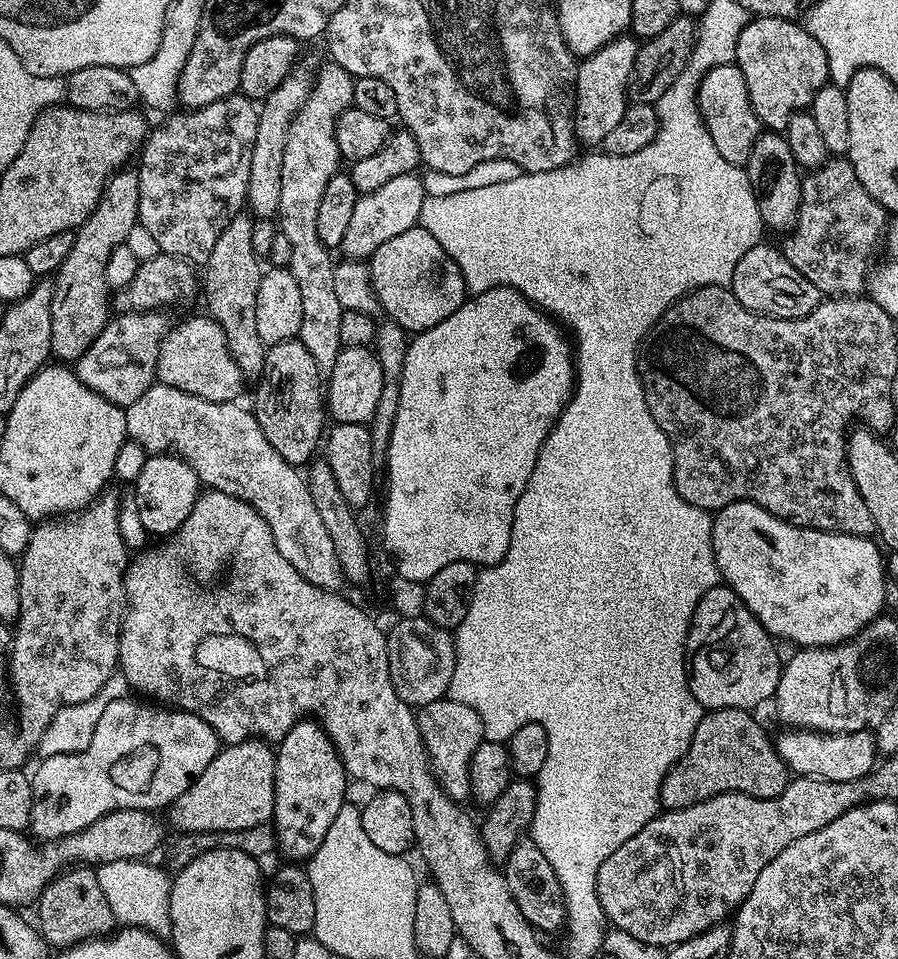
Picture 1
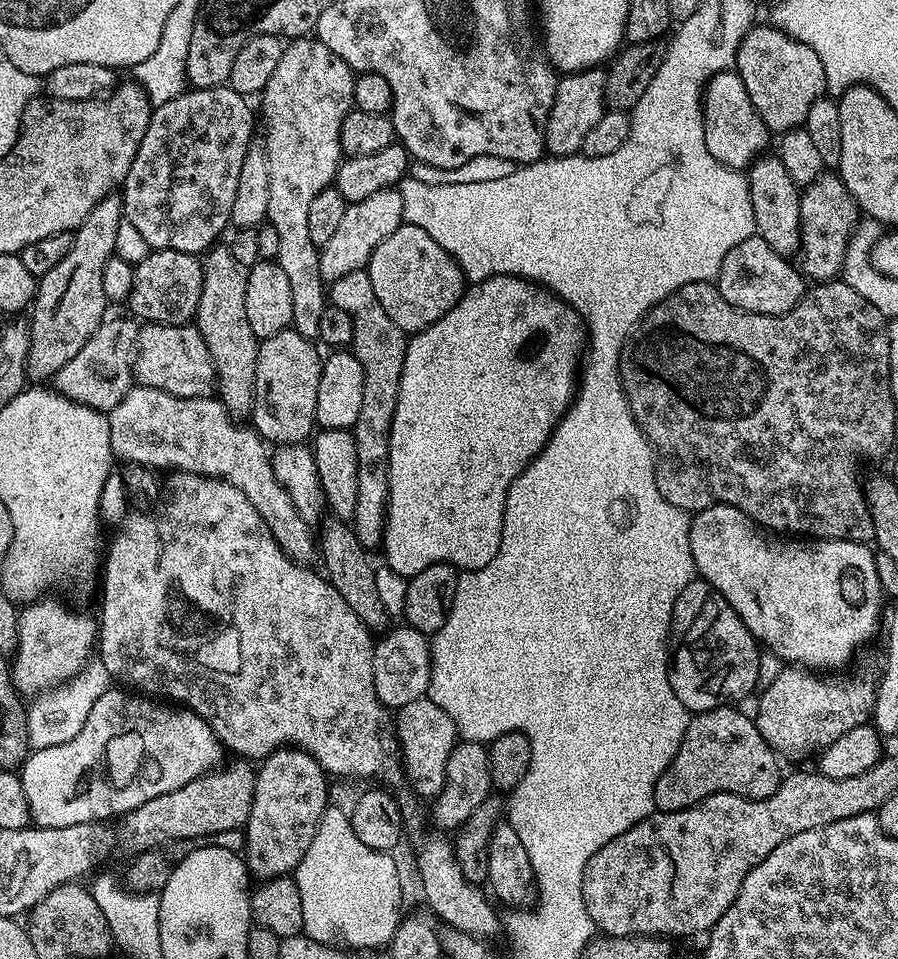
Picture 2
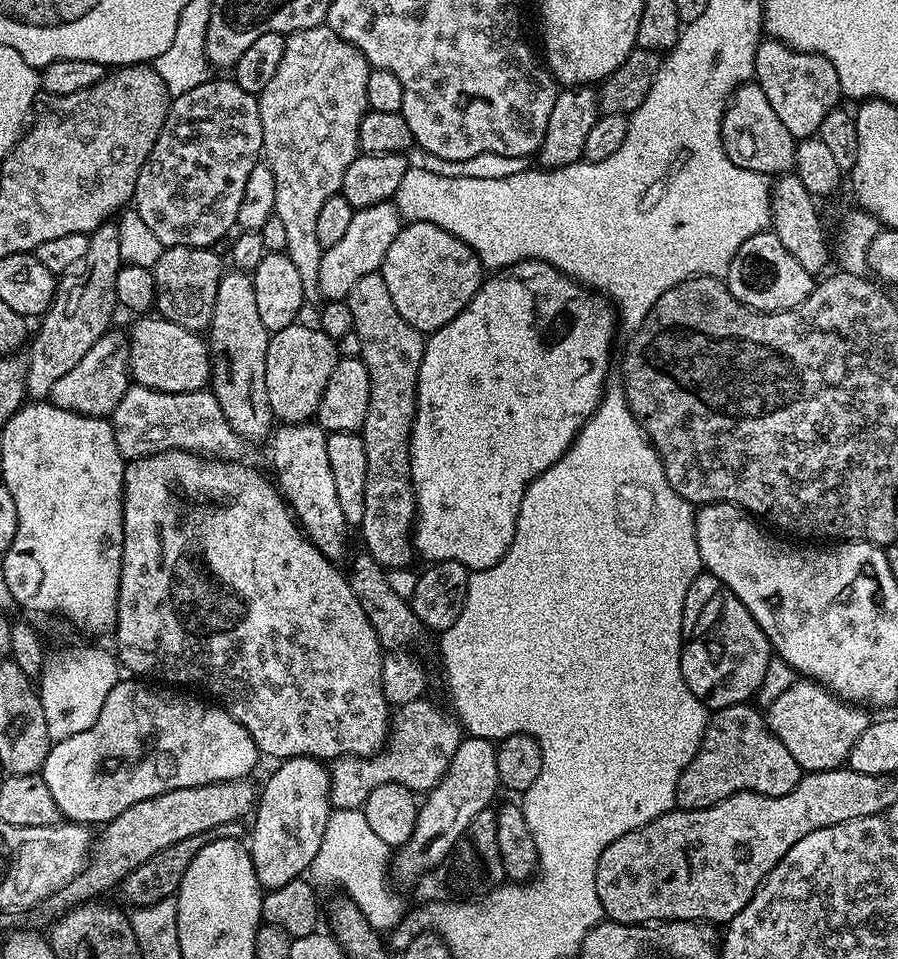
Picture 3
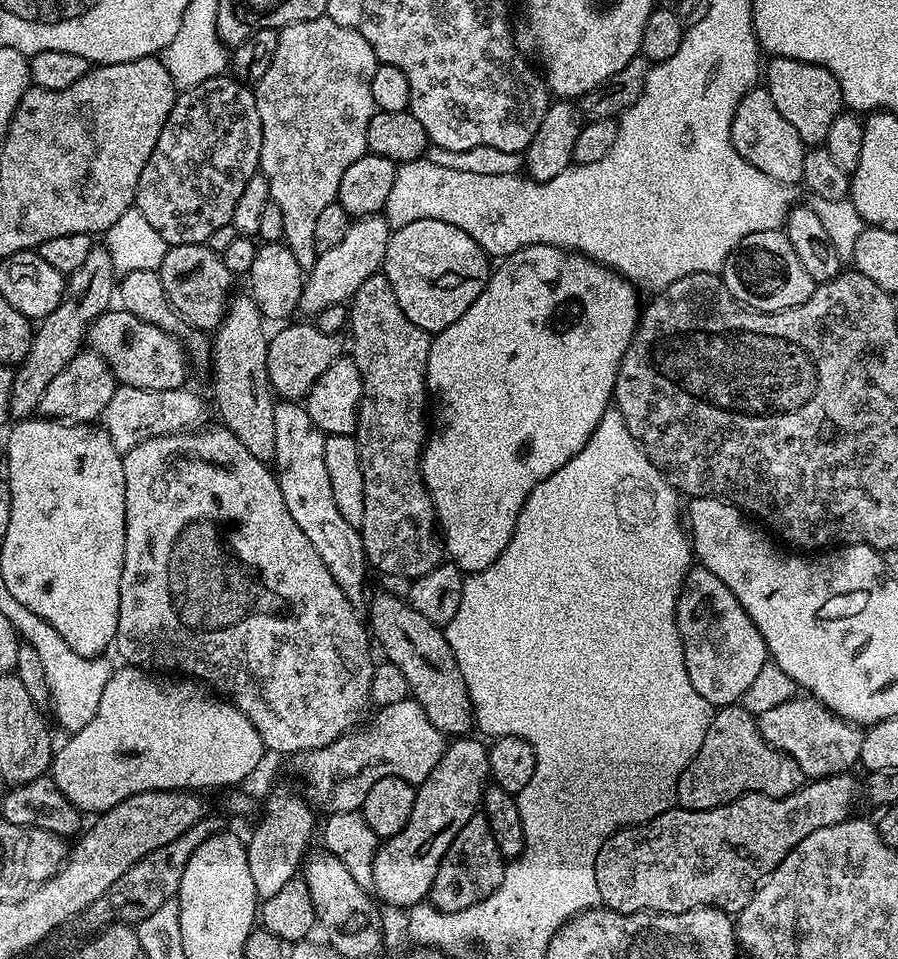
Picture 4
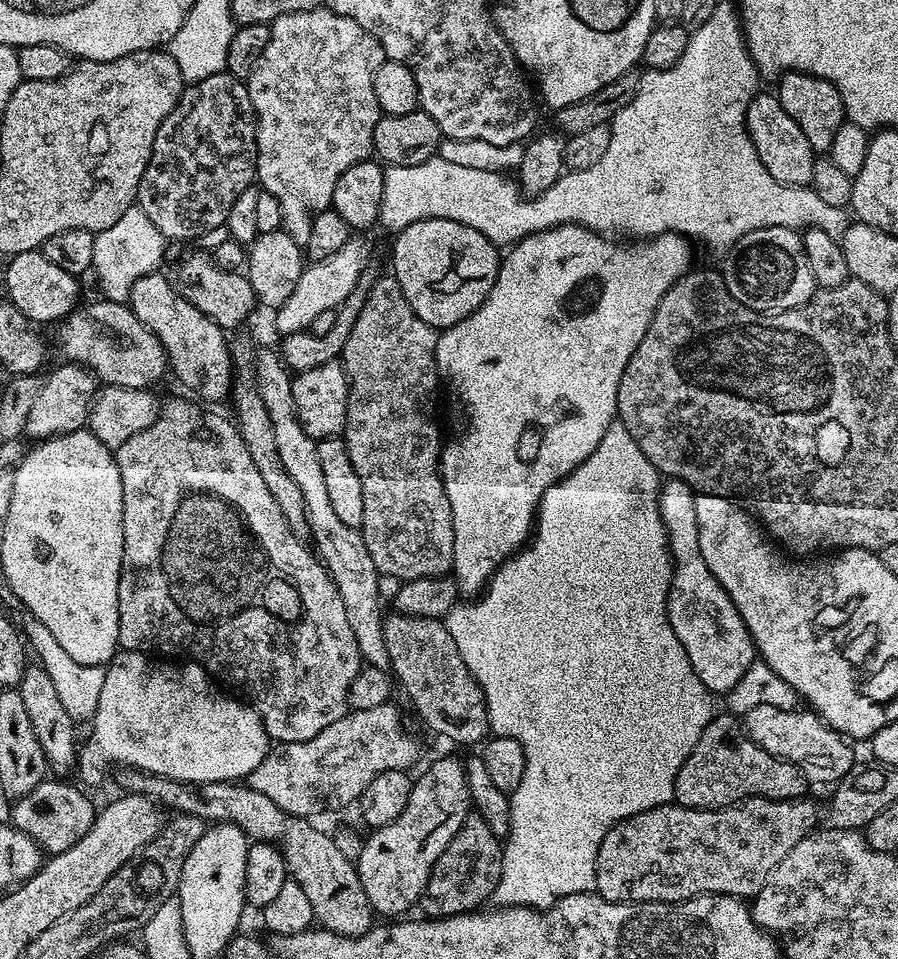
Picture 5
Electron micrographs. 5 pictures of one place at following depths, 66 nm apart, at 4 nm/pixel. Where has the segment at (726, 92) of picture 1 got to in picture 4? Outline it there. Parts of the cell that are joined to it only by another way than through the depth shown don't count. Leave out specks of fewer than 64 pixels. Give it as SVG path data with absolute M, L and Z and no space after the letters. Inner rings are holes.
M767 87L751 88L742 102L738 102L732 123L732 145L746 158L746 162L750 162L750 166L762 170L762 174L770 174L770 178L779 184L795 186L803 181L806 146L802 138L798 138L798 130L794 130L794 126L782 118L778 106L774 106L774 98L770 98Z

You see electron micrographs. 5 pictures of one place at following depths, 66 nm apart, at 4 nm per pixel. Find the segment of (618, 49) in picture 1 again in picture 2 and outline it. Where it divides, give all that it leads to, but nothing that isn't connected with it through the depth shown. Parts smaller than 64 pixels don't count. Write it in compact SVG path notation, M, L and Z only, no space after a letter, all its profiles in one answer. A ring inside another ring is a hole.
M603 67L588 68L584 72L568 74L556 87L556 106L548 116L546 144L553 157L575 156L585 151L590 132L606 113L606 101L610 96L610 76Z

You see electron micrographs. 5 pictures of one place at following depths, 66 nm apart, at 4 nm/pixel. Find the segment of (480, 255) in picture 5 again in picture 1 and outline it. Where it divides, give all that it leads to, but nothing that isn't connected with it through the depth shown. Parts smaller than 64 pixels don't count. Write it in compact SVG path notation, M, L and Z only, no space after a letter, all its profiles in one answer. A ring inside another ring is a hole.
M419 226L398 234L398 238L390 238L390 242L382 242L370 257L370 271L379 307L385 308L395 323L412 334L455 316L466 299L460 267L438 246L438 238Z

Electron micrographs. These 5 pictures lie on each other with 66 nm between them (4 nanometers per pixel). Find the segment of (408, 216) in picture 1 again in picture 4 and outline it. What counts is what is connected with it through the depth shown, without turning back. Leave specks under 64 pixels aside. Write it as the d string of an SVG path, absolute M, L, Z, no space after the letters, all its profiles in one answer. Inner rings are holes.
M383 215L353 219L350 230L346 230L346 238L342 238L338 246L330 246L330 250L319 253L315 266L307 269L304 289L300 295L299 311L315 314L326 310L326 306L347 305L358 290L358 286L362 286L366 278L375 276L381 271L386 258L389 235L388 221Z

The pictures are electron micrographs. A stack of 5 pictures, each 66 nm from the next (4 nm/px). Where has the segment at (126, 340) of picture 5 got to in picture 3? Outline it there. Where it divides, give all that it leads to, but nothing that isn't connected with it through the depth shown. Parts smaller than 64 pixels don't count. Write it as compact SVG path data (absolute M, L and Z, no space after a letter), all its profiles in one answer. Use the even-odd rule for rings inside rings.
M156 314L136 318L132 333L127 333L128 367L130 376L139 387L153 388L159 392L198 392L209 387L212 379L212 357L208 355L208 342L201 333L191 332Z

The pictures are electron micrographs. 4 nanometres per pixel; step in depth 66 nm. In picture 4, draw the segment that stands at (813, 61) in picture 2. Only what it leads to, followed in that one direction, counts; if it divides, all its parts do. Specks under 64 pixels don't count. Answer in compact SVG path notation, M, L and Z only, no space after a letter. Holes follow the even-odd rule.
M774 56L767 61L766 80L767 76L766 87L770 98L774 98L774 106L778 106L782 118L786 118L786 122L798 130L798 138L802 138L805 146L823 145L826 134L830 134L834 118L841 115L844 103L834 74L817 64Z

